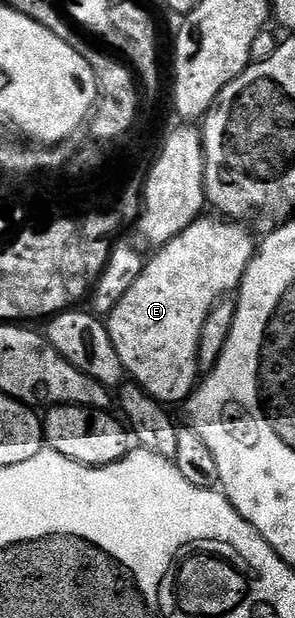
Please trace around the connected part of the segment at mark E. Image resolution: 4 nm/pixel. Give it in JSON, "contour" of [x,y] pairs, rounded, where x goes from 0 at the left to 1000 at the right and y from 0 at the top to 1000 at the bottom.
{"contour":[[[685,353],[661,358],[576,395],[529,403],[515,409],[519,416],[502,416],[471,450],[458,450],[458,463],[444,463],[431,476],[417,476],[403,495],[390,495],[390,502],[363,513],[376,553],[447,620],[563,657],[600,652],[610,655],[654,639],[654,631],[675,620],[668,568],[688,521],[702,521],[702,508],[715,508],[739,485],[766,484],[817,464],[824,443],[864,413],[864,388],[858,395],[844,383],[854,380],[820,364],[759,353],[722,354],[736,356]]]}

